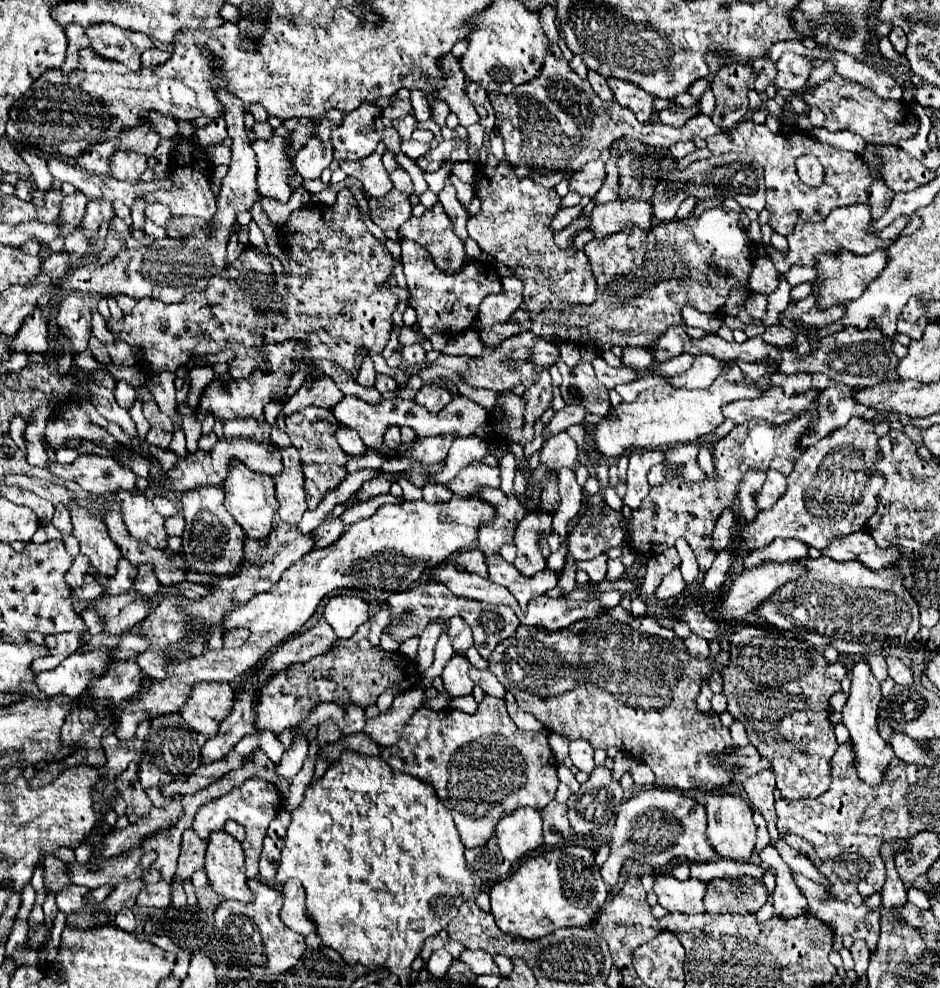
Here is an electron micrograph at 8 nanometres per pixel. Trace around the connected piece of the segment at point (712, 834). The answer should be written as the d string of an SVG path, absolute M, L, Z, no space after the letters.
M708 795L706 797L708 829L706 839L722 859L744 861L752 855L756 843L756 827L752 823L752 811L742 797L736 795Z

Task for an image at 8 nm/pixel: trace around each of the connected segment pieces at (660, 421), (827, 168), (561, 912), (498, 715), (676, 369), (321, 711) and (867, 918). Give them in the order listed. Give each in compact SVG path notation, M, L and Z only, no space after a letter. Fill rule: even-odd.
M772 349L772 353L764 361L754 361L746 363L742 359L728 359L722 363L722 373L716 377L716 381L708 389L648 389L642 391L634 401L622 401L618 407L610 407L608 415L602 417L600 423L594 425L592 429L592 441L594 449L610 459L610 457L620 457L624 451L634 451L634 449L660 449L664 445L676 445L676 443L692 443L708 433L712 433L718 425L726 421L722 415L722 407L738 401L738 399L756 399L762 395L760 387L746 385L746 383L730 383L726 377L726 371L736 365L746 379L756 383L760 377L774 375L778 373L782 361L780 349Z
M744 119L730 131L722 131L718 135L712 135L706 139L708 149L712 155L722 155L722 153L746 153L750 157L758 157L760 165L764 167L764 179L766 179L766 209L772 213L768 225L780 233L780 235L790 235L796 223L806 221L806 223L818 223L828 217L828 213L836 207L844 205L856 205L856 203L866 203L870 205L870 213L874 219L880 219L880 215L888 209L892 203L894 191L884 183L878 171L870 169L862 155L850 153L850 151L840 151L832 145L816 141L816 137L810 131L778 131L772 133L766 125L756 125L750 119ZM800 155L814 155L824 167L824 183L818 189L812 189L800 181L796 175L794 161Z
M580 845L558 847L522 863L510 877L490 891L490 907L496 925L524 939L540 939L562 927L588 927L602 909L608 887L594 863L594 853Z
M486 695L474 715L456 711L456 709L442 709L432 711L426 707L416 709L410 721L404 725L402 735L396 745L382 747L380 757L392 767L402 773L408 773L424 783L430 783L438 795L438 799L450 809L456 829L462 837L462 843L472 847L484 847L486 839L494 835L496 823L510 815L520 807L544 809L556 795L558 777L556 777L556 759L548 745L548 739L542 733L522 731L510 719L506 711L506 703L502 699Z
M682 353L682 355L666 361L666 363L660 363L660 367L662 367L662 371L664 371L666 377L672 377L672 375L678 375L678 373L684 373L686 369L690 369L692 361L694 361L694 355Z
M320 703L312 713L310 719L306 719L306 723L298 729L308 733L310 727L314 723L322 723L326 719L332 719L334 723L338 723L338 727L342 727L344 735L352 735L352 733L360 733L364 729L366 717L364 717L364 709L358 705L334 705L334 703Z
M792 873L792 879L796 883L796 887L802 891L802 895L808 899L808 911L818 917L822 923L828 923L836 935L844 937L844 935L852 935L854 939L862 939L866 941L866 945L870 947L872 953L876 953L876 943L878 943L878 915L880 915L880 899L878 899L878 893L874 893L872 897L864 899L862 907L854 907L846 901L840 901L836 897L832 897L830 893L826 893L826 889L822 889L822 885L806 879L804 875L800 873Z

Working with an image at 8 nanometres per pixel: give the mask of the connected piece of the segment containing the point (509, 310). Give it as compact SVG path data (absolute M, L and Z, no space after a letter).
M498 293L486 297L478 313L480 325L488 327L494 323L506 323L506 319L510 319L510 315L518 309L520 303L522 303L522 295L518 293Z

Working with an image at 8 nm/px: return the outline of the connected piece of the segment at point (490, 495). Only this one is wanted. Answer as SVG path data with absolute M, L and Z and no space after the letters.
M480 487L478 489L478 499L490 503L496 513L490 523L482 523L484 529L478 529L478 549L484 555L494 555L498 553L500 545L514 543L514 529L520 523L520 519L528 513L514 495L504 495L500 489L492 487Z

